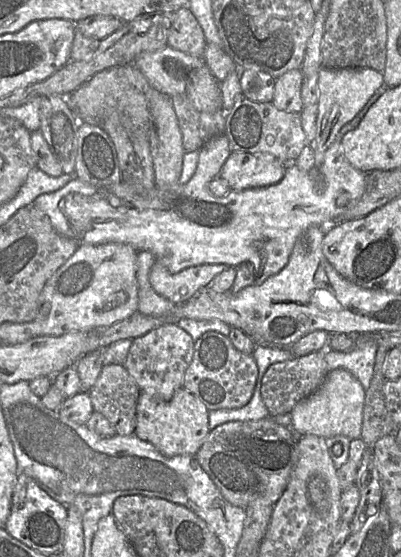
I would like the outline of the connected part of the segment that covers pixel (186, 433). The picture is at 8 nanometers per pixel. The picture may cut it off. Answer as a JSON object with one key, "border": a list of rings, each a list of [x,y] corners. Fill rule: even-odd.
{"border":[[[177,389],[170,398],[141,390],[136,407],[134,434],[152,444],[164,456],[195,456],[209,432],[208,409],[186,389]]]}

